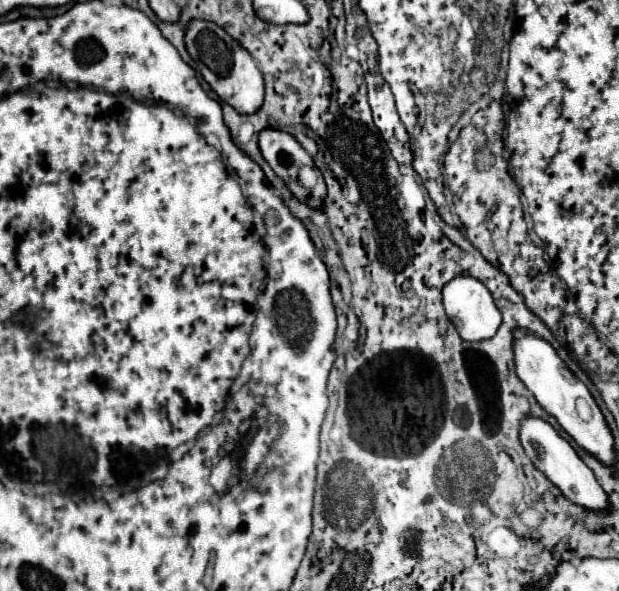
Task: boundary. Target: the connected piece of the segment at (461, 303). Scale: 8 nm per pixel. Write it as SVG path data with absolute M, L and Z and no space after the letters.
M468 274L456 276L456 278L452 278L450 282L444 284L444 288L442 288L442 302L444 302L444 308L446 308L446 314L448 314L450 322L456 326L458 334L464 340L478 342L478 340L492 338L496 334L500 322L502 322L500 310L496 308L488 288L480 280L468 276Z

